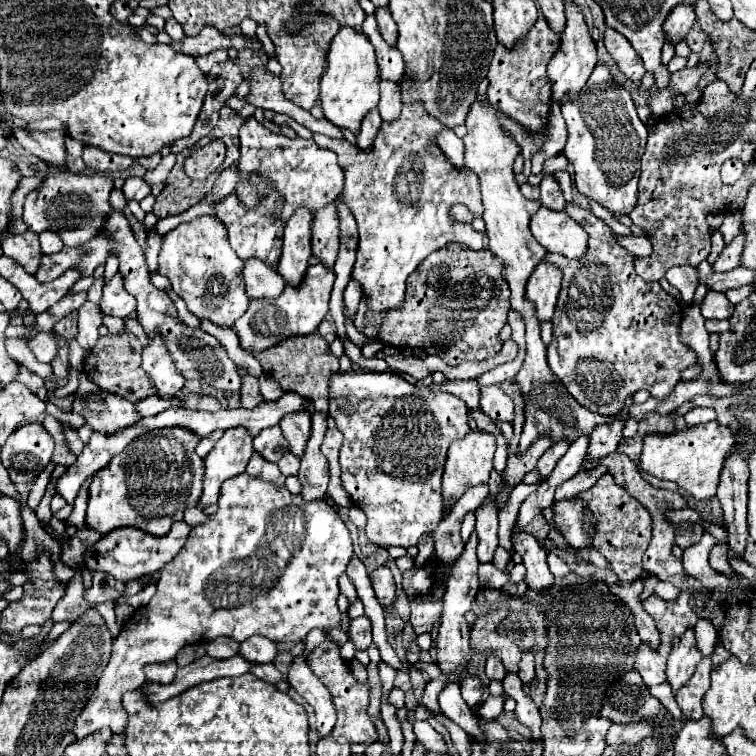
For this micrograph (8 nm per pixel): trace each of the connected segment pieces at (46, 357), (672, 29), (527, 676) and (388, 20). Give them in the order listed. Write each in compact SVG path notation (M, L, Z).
M56 331L36 334L29 342L30 351L38 361L50 363L54 355L58 353L58 341L56 341Z
M692 5L676 7L676 11L672 11L672 15L668 15L668 19L664 21L664 35L672 45L676 45L686 39L686 33L690 31L692 25L694 25Z
M524 653L522 661L520 661L518 677L522 679L522 683L530 683L534 679L534 657L532 657L532 653Z
M388 7L376 9L376 19L378 19L378 27L380 27L380 33L382 33L382 37L386 39L386 43L388 43L388 45L396 45L398 27L396 27L394 19L390 17L390 11L388 11Z

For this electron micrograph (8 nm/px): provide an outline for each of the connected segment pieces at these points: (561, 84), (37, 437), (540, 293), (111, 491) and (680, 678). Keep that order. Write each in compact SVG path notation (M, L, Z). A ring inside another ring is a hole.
M566 1L566 27L560 35L560 47L558 47L558 51L554 53L554 57L550 59L550 65L548 65L548 77L552 81L552 99L556 103L560 103L564 93L578 95L584 89L584 83L590 77L596 63L598 63L596 43L590 37L586 19L584 19L584 15L580 13L580 7L574 1Z
M24 425L14 431L2 447L2 465L8 469L12 483L30 483L52 459L54 439L42 425Z
M542 261L530 275L526 295L536 307L536 317L540 321L552 319L554 307L558 301L560 293L560 281L562 281L562 271L558 265Z
M164 427L152 429L140 437L136 437L128 447L114 455L108 467L100 469L90 483L90 499L86 525L106 535L120 527L136 527L150 535L166 535L174 521L184 517L186 507L196 507L202 495L202 479L204 479L204 461L196 455L196 445L200 437L186 427Z
M688 629L684 635L674 639L672 653L668 657L668 669L666 669L666 677L668 683L672 685L672 693L678 693L678 689L690 681L700 659L702 655L696 647L694 629Z

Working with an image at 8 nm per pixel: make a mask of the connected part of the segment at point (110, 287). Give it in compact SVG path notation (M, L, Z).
M112 277L110 283L104 285L104 295L100 299L100 309L104 315L112 315L112 317L126 317L130 313L136 311L136 299L132 299L132 295L128 295L128 291L124 291L124 287L120 287L120 277Z

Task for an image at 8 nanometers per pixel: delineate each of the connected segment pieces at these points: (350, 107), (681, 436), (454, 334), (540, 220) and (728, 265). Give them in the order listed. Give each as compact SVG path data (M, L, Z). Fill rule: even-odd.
M342 27L330 43L326 71L320 83L320 101L324 117L336 127L348 129L354 135L360 133L360 123L370 109L380 101L380 73L374 55L374 47L364 33L356 33L348 27Z
M710 421L706 425L688 427L686 431L672 435L648 435L644 439L644 449L640 455L640 469L652 477L674 481L678 489L684 489L694 499L710 499L716 495L720 483L720 471L726 457L734 451L736 437L730 427Z
M448 245L428 255L428 259L424 259L424 263L420 263L420 267L408 277L404 307L386 313L380 327L380 341L392 347L432 347L434 341L440 341L442 351L430 349L430 353L442 353L444 363L450 367L456 367L462 361L482 361L500 351L498 333L506 325L508 309L508 285L500 275L500 261L490 251L472 251L464 245Z
M540 207L530 219L530 231L548 253L562 253L568 259L578 259L588 247L588 235L566 211Z
M740 233L732 243L730 243L730 251L722 251L718 261L712 265L716 271L730 271L736 269L740 265L740 249L744 245L744 233Z

